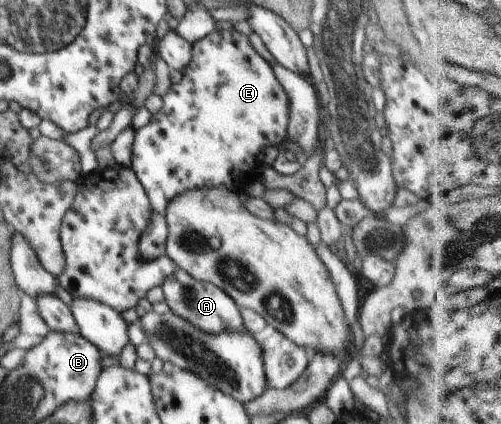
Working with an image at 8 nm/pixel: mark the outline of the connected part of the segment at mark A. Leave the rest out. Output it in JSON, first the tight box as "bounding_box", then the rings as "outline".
{"bounding_box":[161,268,248,334],"outline":[[[177,268],[164,280],[161,287],[170,310],[206,334],[220,334],[226,330],[228,332],[248,332],[244,328],[242,312],[236,306],[236,302],[232,300],[232,296],[228,296],[217,286],[192,278],[185,270]]]}

